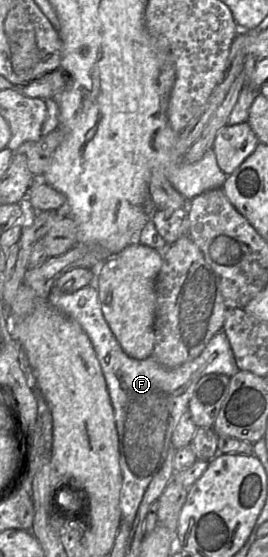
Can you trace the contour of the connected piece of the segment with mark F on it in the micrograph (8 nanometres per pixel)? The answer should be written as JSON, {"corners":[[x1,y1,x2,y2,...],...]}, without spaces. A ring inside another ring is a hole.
{"corners":[[54,284,48,300,82,327,100,363,118,433,122,523,131,525,146,488,167,457,174,428,187,410,197,382,207,374,218,373,231,377,239,370,232,349,226,335,220,331,209,340,196,358,180,366,167,368,152,355,139,360,129,357,123,351,103,316,95,284,69,294,59,291]]}

